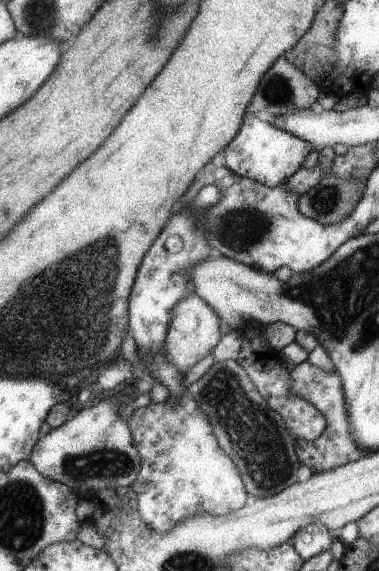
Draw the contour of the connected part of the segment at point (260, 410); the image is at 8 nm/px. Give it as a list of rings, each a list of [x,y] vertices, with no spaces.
[[[238,360],[214,363],[187,391],[186,394],[192,394],[207,412],[220,448],[239,468],[248,494],[258,499],[267,498],[298,482],[296,475],[301,462],[295,451],[296,438]]]

